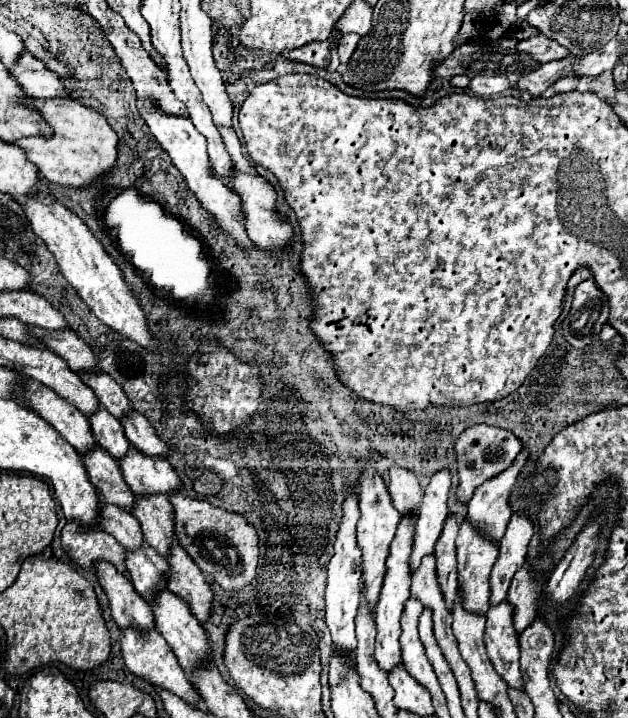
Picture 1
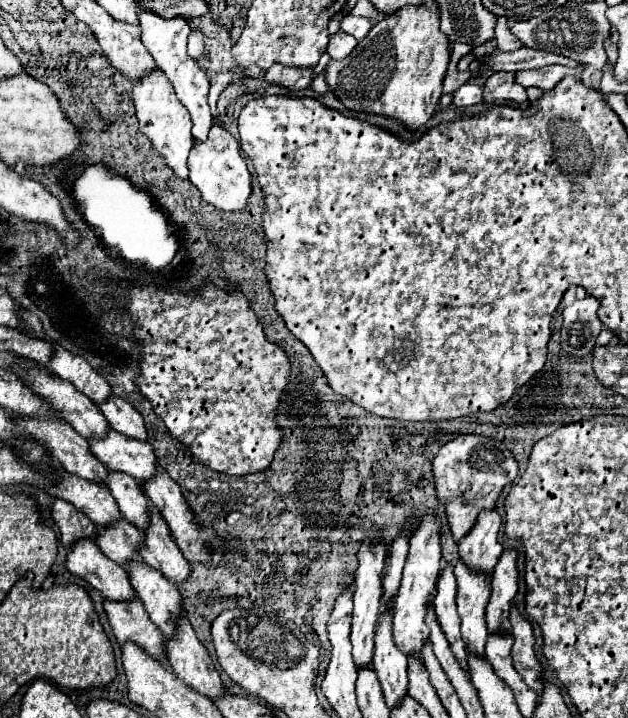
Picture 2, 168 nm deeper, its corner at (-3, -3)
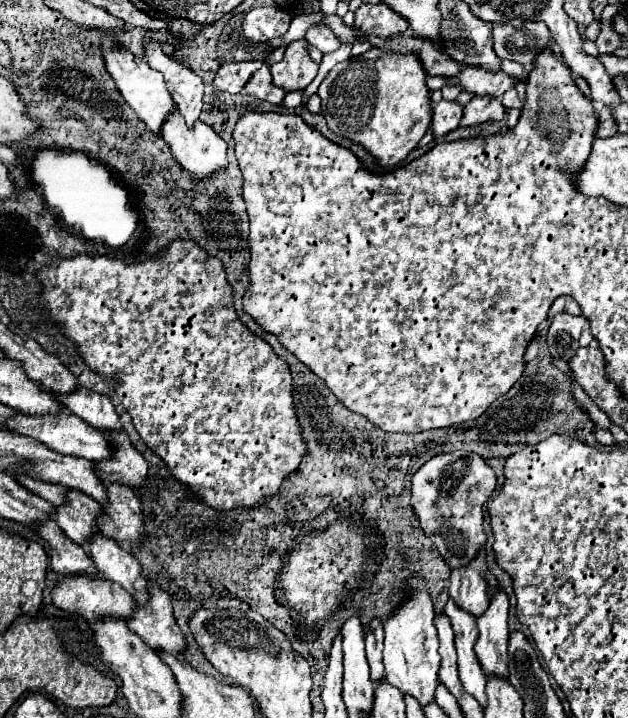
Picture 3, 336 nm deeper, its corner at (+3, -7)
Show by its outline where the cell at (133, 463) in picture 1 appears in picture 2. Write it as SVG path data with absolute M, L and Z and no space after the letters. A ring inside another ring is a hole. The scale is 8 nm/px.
M111 431L105 439L89 439L89 451L113 471L123 471L137 481L155 475L155 453L147 441L119 435Z

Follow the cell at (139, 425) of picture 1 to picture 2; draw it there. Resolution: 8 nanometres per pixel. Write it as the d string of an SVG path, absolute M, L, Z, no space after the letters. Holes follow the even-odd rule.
M109 395L109 399L105 399L105 403L97 403L97 407L101 407L101 413L105 415L105 419L109 419L109 427L113 431L133 439L147 439L143 417L133 405L129 405L121 397Z

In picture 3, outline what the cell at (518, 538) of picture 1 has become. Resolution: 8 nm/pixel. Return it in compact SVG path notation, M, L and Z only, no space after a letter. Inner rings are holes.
M497 587L487 611L477 619L479 639L475 643L475 653L485 675L507 677L507 611L509 597Z

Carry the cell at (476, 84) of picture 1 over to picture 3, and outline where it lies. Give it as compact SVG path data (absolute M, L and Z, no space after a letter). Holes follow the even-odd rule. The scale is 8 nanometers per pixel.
M443 99L437 105L433 105L431 127L433 127L435 137L441 137L441 135L453 131L461 119L463 119L463 107L457 101Z

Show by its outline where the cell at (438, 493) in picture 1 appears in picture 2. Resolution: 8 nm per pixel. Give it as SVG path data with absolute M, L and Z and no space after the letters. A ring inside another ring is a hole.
M427 515L421 523L421 527L413 533L409 541L409 555L405 561L405 571L401 579L399 593L395 597L393 605L393 639L397 643L397 649L405 653L407 657L421 659L421 647L429 643L429 627L425 623L427 605L431 597L435 595L437 575L441 575L441 545L439 545L439 521L431 515Z

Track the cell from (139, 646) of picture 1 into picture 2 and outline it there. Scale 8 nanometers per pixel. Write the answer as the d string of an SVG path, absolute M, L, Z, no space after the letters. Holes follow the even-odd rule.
M135 597L129 601L105 601L103 607L117 643L131 639L141 645L151 657L163 659L163 633L157 629L157 625L151 623L141 599Z

